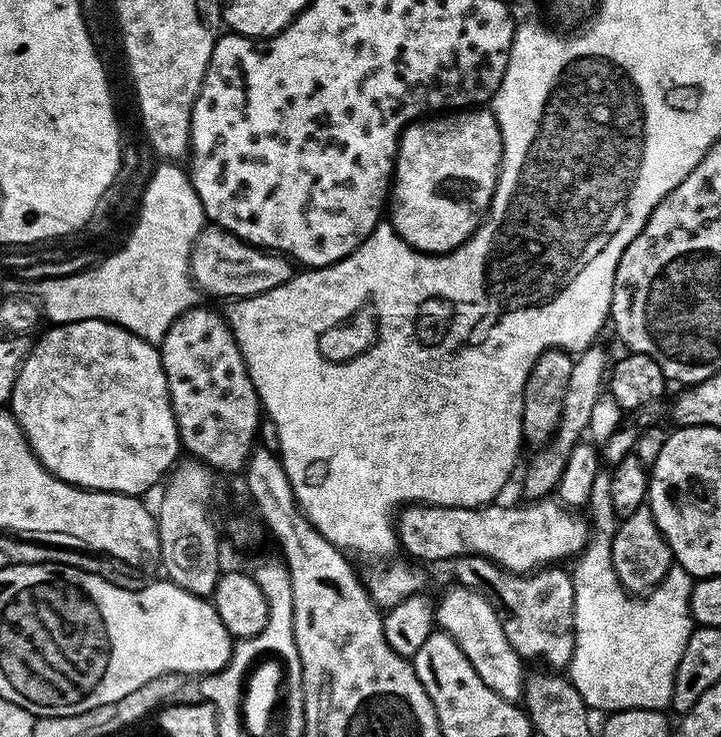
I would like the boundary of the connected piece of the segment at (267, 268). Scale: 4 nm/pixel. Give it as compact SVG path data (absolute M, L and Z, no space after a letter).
M209 223L192 241L192 253L188 270L193 284L201 293L217 296L223 302L242 300L245 296L257 296L282 286L294 275L294 264L289 257L248 244L242 238L230 234L225 228Z

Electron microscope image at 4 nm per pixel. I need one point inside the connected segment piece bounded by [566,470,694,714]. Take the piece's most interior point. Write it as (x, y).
(627, 649)

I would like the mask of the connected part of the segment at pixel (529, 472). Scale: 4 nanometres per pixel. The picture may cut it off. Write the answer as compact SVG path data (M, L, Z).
M589 346L579 353L572 361L570 370L570 387L566 389L566 398L562 401L562 418L558 422L558 430L543 448L531 453L532 461L524 472L524 492L529 501L543 500L555 493L562 472L566 470L566 460L570 458L570 450L579 440L585 437L588 427L592 424L592 415L596 412L596 403L600 400L600 390L606 384L608 361L602 349Z

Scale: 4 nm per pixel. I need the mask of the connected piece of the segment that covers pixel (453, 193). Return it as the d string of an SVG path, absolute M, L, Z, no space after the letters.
M484 106L452 110L409 124L400 136L390 185L392 229L417 252L443 254L462 246L488 214L503 149L495 111Z

